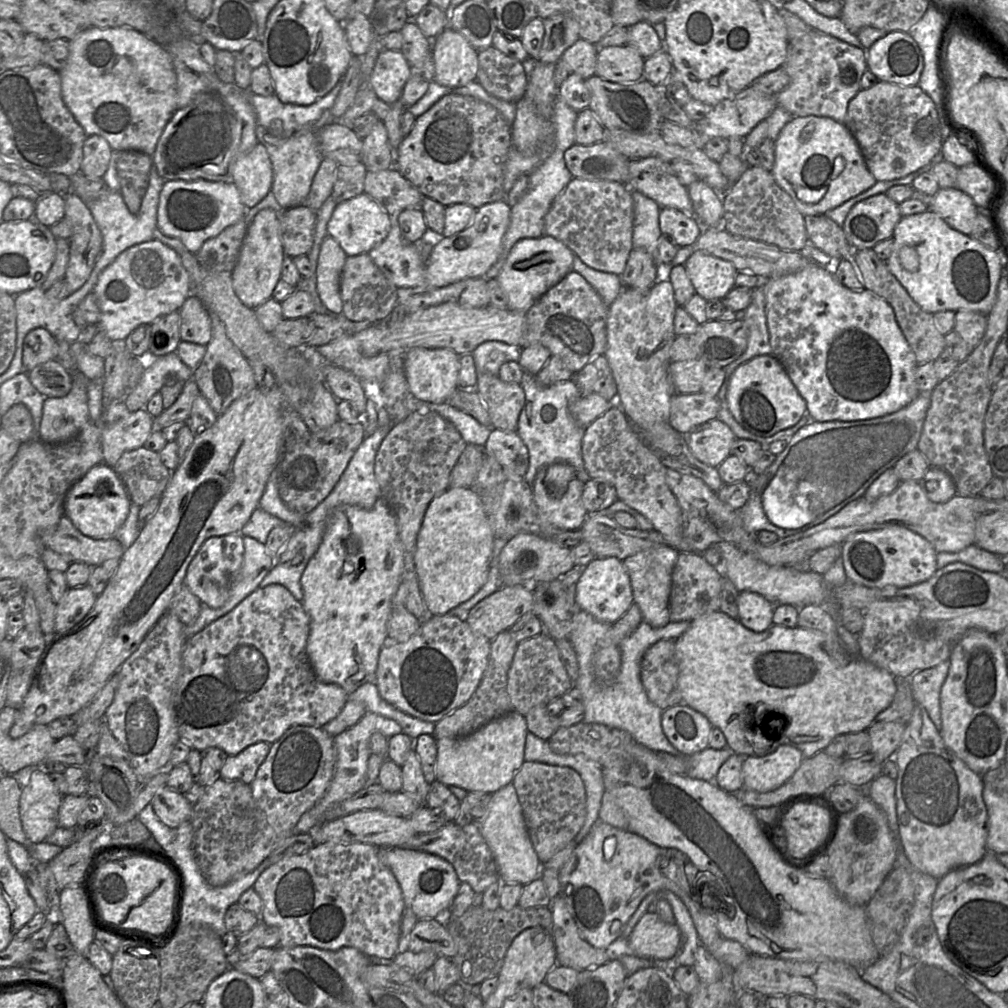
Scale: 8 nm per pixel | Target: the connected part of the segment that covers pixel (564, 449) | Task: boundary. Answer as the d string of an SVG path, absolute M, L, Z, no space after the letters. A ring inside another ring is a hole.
M524 372L520 386L525 393L525 405L519 415L516 433L528 449L529 465L524 475L528 484L532 484L538 470L549 464L562 462L571 465L583 482L587 480L581 452L585 428L580 426L570 412L570 405L582 392L574 380L559 381L550 386L541 386L535 375Z

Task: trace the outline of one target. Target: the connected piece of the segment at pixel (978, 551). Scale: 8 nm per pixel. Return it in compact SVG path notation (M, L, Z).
M972 544L959 552L937 553L936 566L940 569L953 562L961 562L982 571L1003 573L1005 559Z

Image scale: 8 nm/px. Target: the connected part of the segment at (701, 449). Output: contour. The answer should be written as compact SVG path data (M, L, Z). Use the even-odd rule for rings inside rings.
M714 418L686 435L687 445L699 461L718 467L730 454L737 438L731 428Z

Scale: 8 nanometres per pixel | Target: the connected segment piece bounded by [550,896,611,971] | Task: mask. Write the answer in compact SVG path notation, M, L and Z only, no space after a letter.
M562 897L551 899L550 910L557 964L582 971L598 967L611 959L610 949L593 947L580 937L577 925Z

